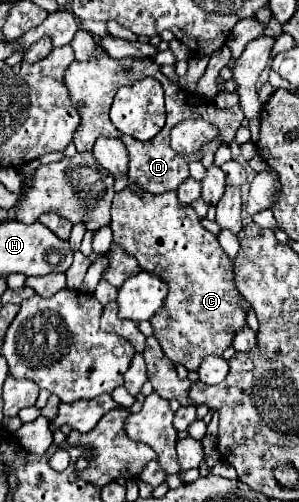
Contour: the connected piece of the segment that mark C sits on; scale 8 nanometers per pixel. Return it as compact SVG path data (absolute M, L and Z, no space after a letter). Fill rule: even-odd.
M131 184L113 198L111 230L113 230L113 242L117 242L131 256L135 256L143 270L163 276L163 280L169 284L165 306L157 312L157 318L153 318L151 322L155 328L155 338L161 344L165 356L173 364L183 364L187 370L197 370L205 356L211 354L221 356L233 344L235 334L247 326L249 302L235 288L231 258L217 242L217 236L213 236L209 230L201 226L201 220L195 214L195 210L191 206L177 202L175 192L163 192L163 194L151 194L145 190L139 192L137 184Z

